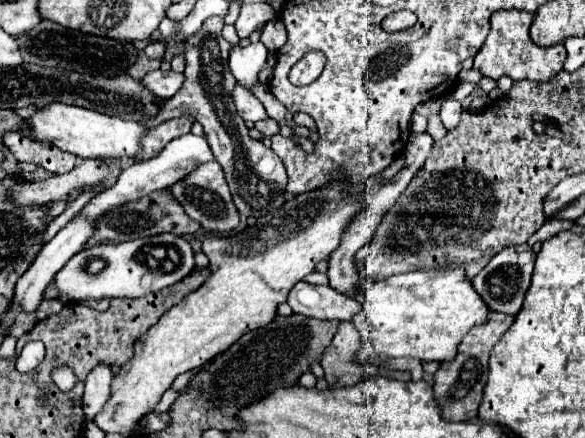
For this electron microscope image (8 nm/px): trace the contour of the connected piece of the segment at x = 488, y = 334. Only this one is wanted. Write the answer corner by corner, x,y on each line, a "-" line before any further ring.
490,312
488,322
482,326
476,326
464,336
464,340
458,344
456,358
452,362
440,364
440,368
434,374
434,398
436,404
440,404
440,412
444,420
448,422
466,422
474,420
478,414
478,404
482,400
482,388
488,380
488,358
492,352
492,346
502,338
502,334
510,328
514,322
512,316

